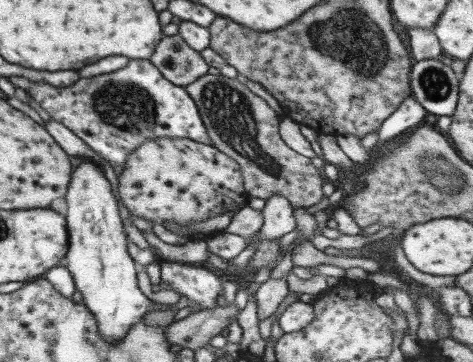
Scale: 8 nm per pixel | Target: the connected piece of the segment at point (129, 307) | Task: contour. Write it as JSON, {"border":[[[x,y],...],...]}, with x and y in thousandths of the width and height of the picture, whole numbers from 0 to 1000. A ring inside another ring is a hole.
{"border":[[[192,442],[171,445],[148,481],[148,506],[131,544],[142,569],[133,597],[144,674],[129,732],[154,768],[175,845],[201,878],[201,912],[209,914],[220,942],[239,950],[258,936],[330,837],[302,818],[290,793],[292,738],[266,691],[271,660],[252,605],[247,558],[214,464]]]}

